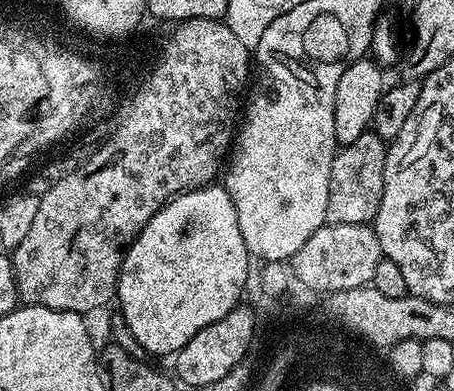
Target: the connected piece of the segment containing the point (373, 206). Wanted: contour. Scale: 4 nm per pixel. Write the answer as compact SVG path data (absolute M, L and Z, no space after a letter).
M371 132L358 136L358 140L337 149L330 168L327 217L329 223L363 226L375 219L384 191L387 155L388 146L385 139Z

